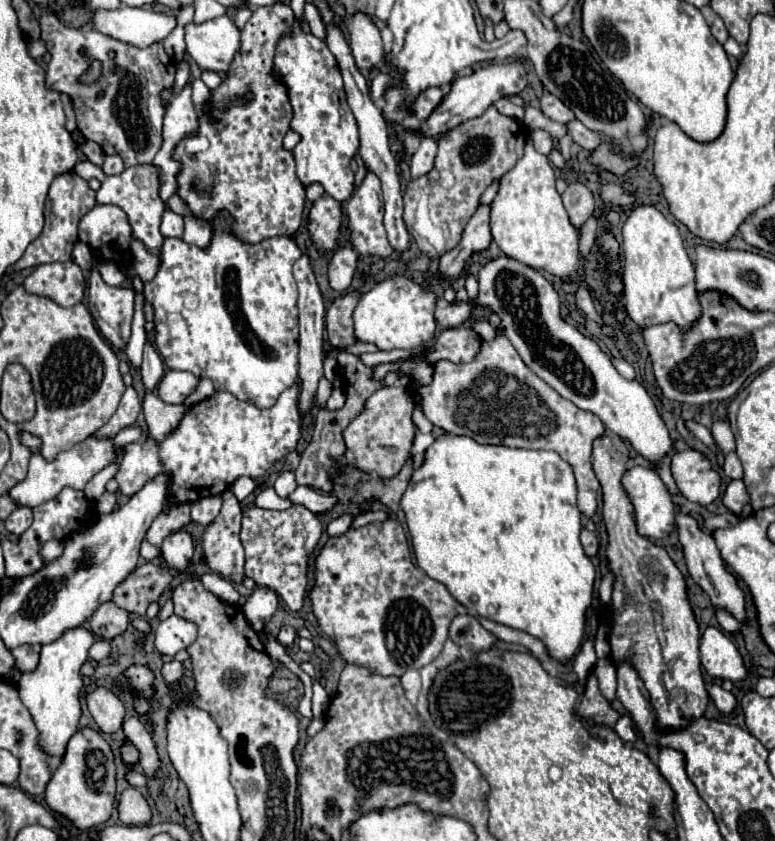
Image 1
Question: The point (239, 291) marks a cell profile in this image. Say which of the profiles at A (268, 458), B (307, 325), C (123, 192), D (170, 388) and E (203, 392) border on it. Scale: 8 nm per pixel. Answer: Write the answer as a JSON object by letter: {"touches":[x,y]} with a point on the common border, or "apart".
{"A":{"touches":[251,401]},"B":{"touches":[294,277]},"C":{"touches":[161,246]},"D":{"touches":[185,371]},"E":{"touches":[211,381]}}

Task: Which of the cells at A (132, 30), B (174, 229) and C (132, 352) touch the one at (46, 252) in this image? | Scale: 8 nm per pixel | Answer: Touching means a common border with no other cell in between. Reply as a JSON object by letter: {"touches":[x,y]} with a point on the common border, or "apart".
{"A":"apart","B":"apart","C":"apart"}

